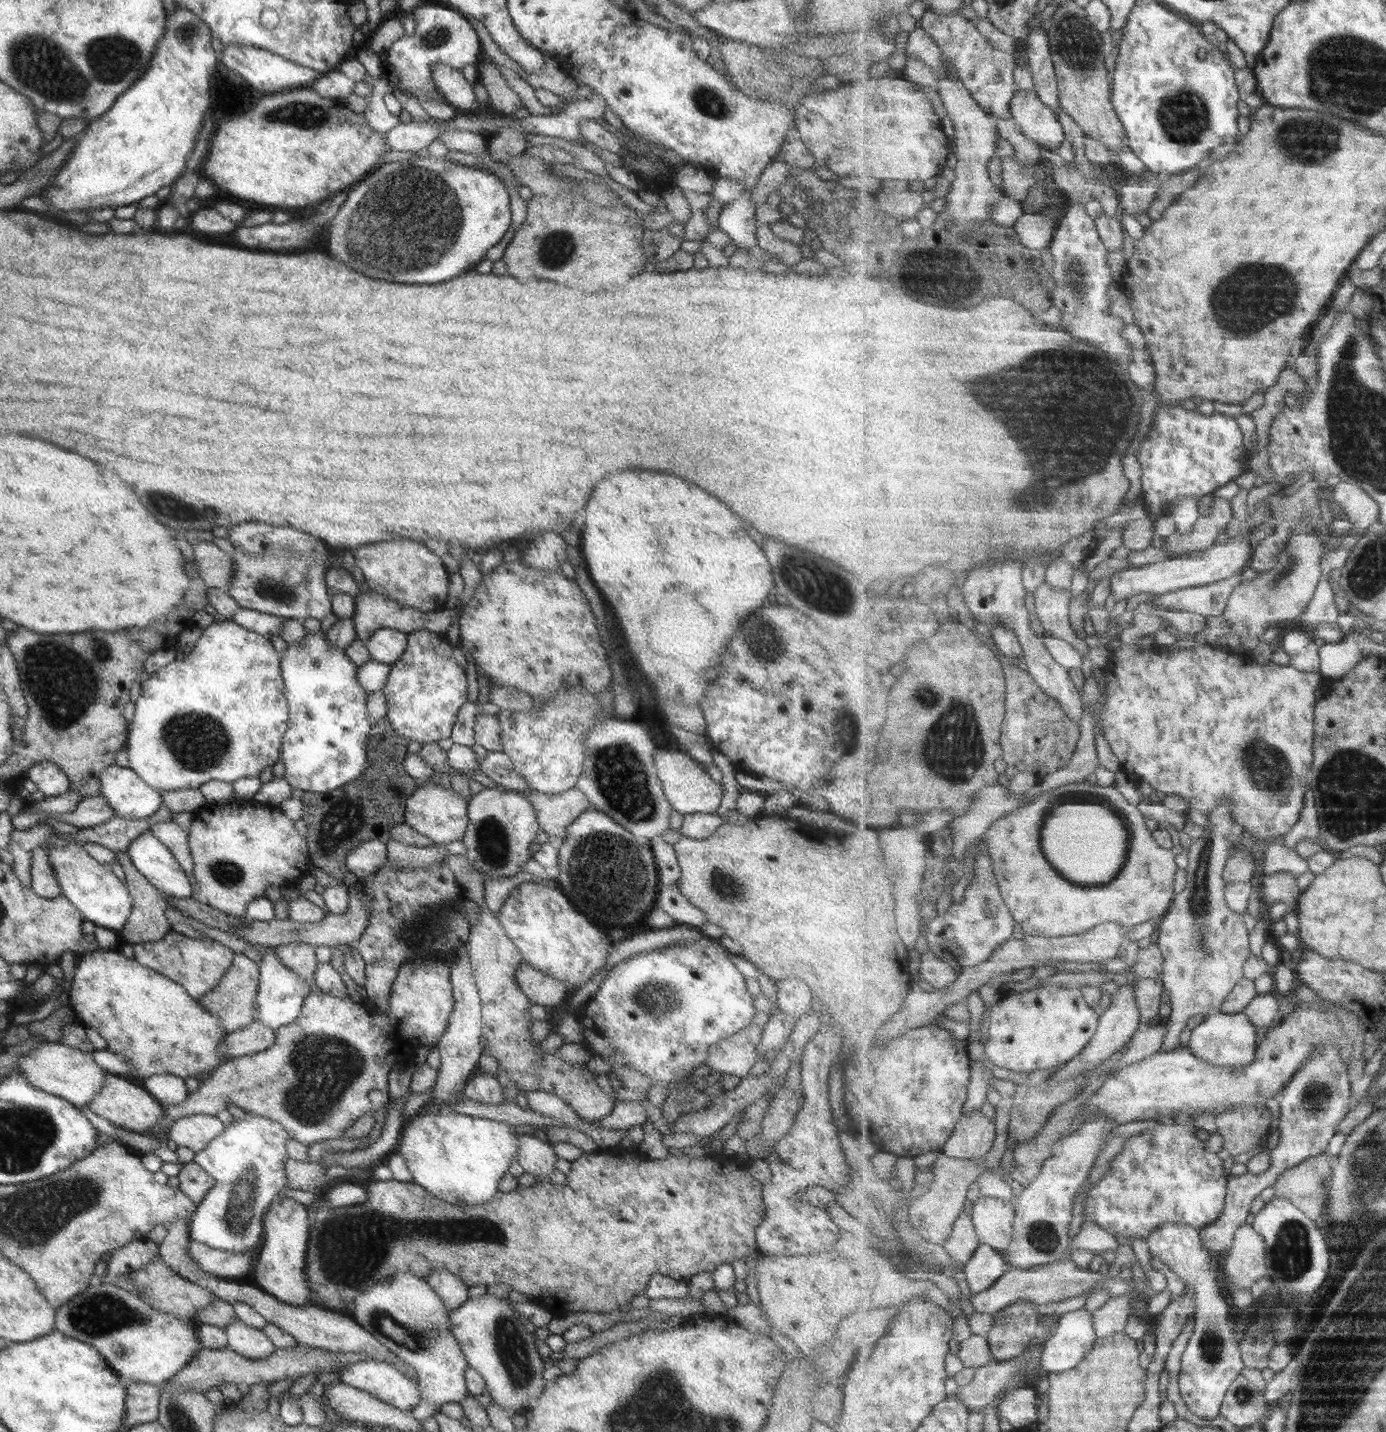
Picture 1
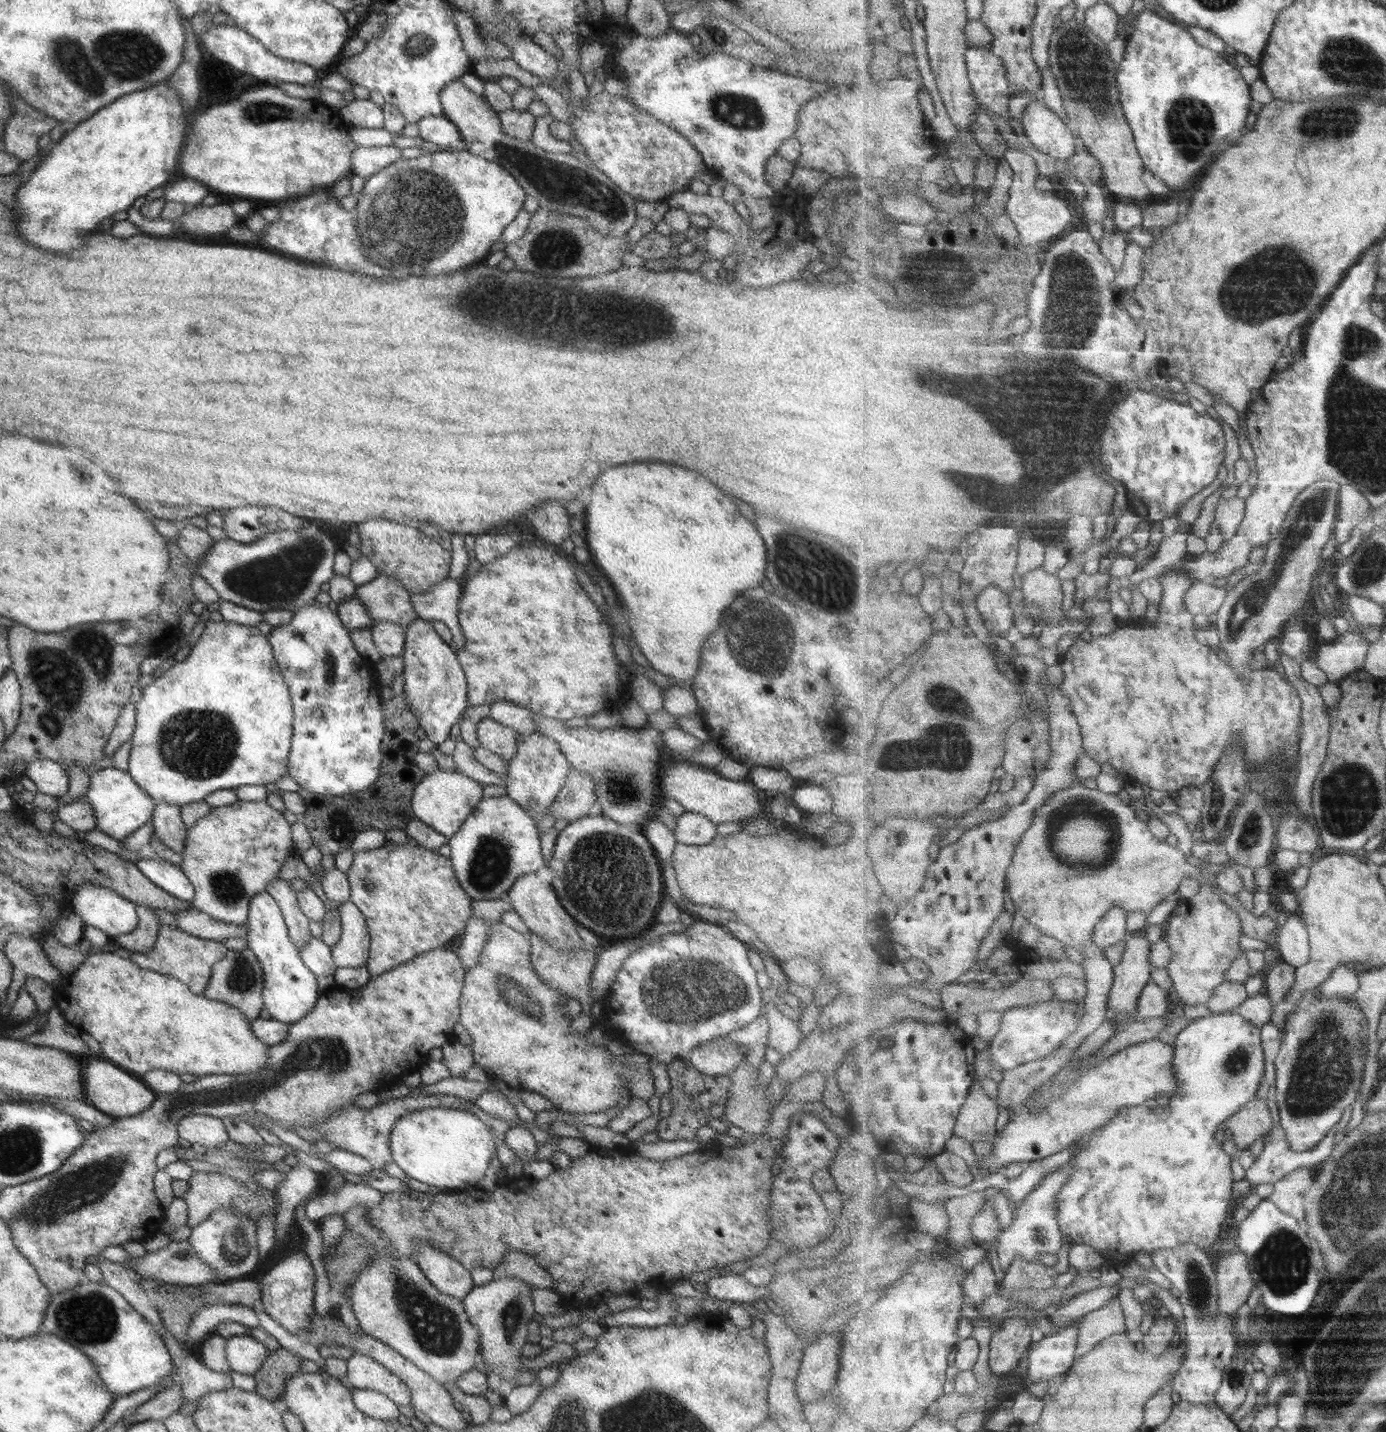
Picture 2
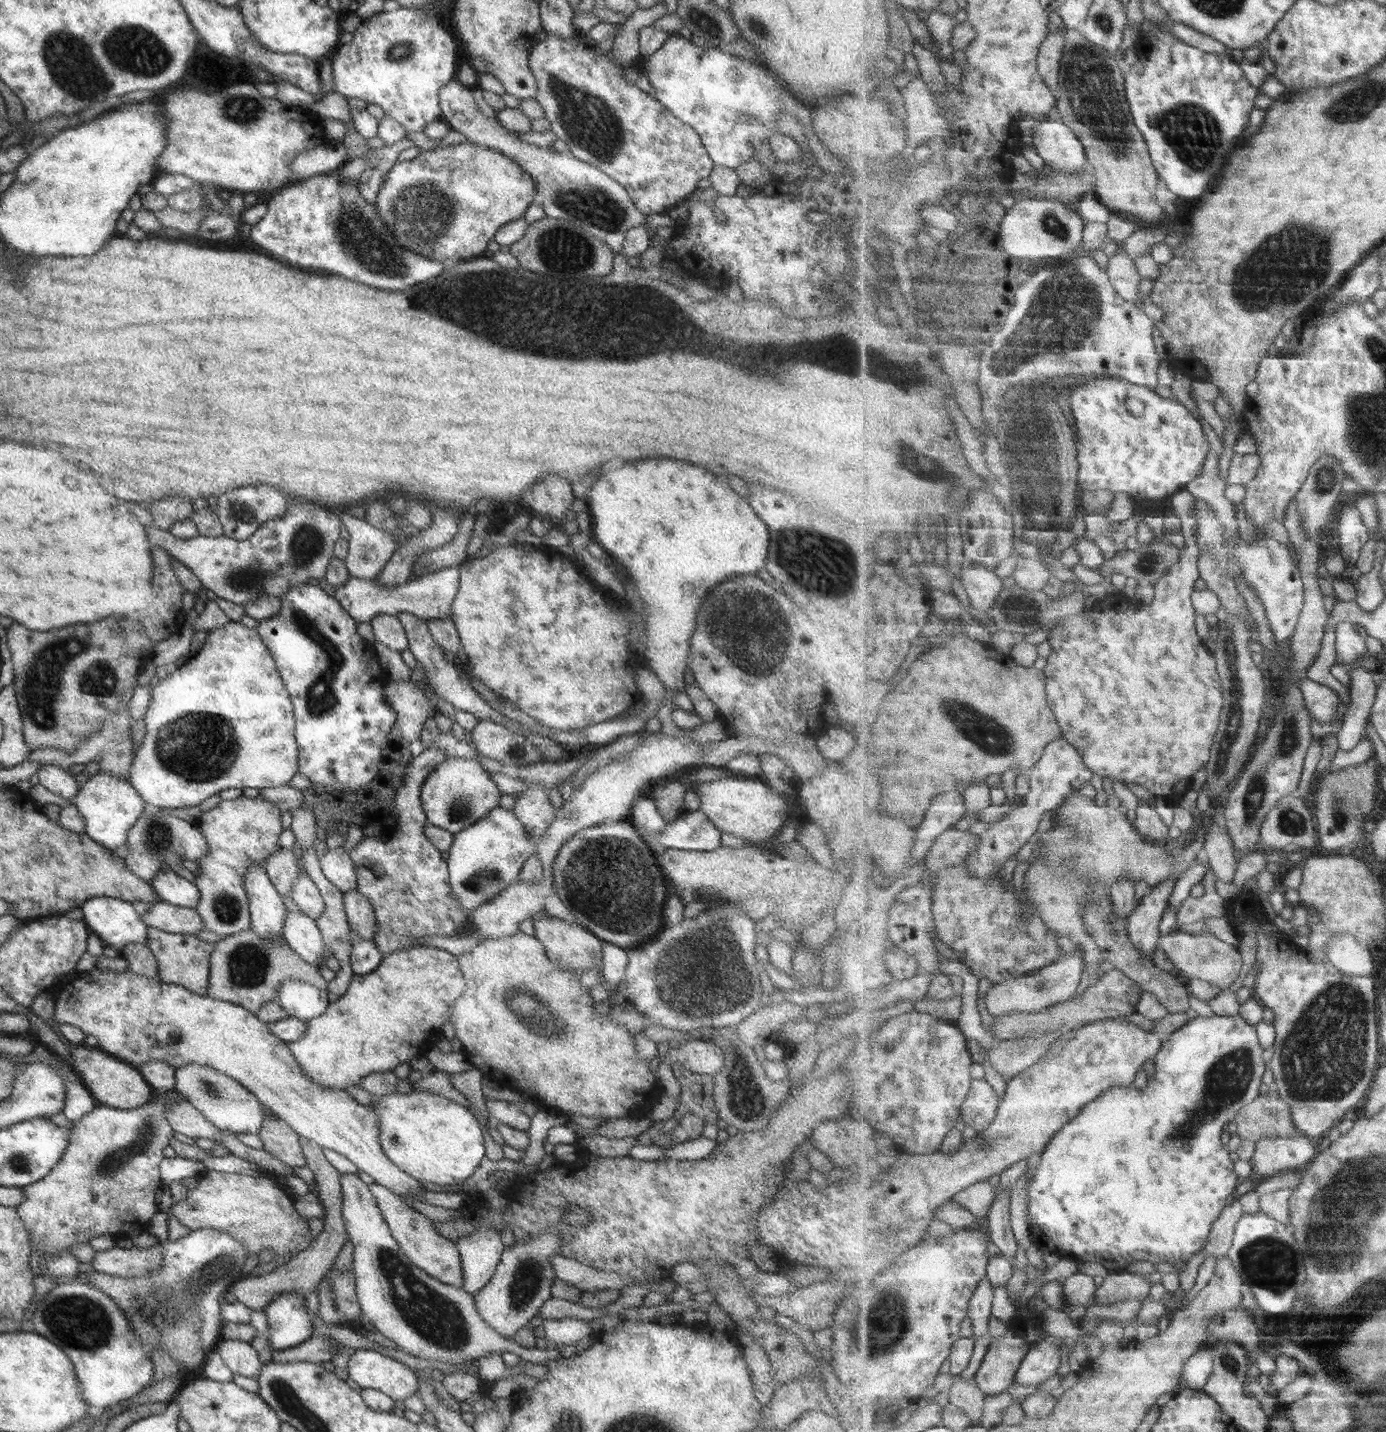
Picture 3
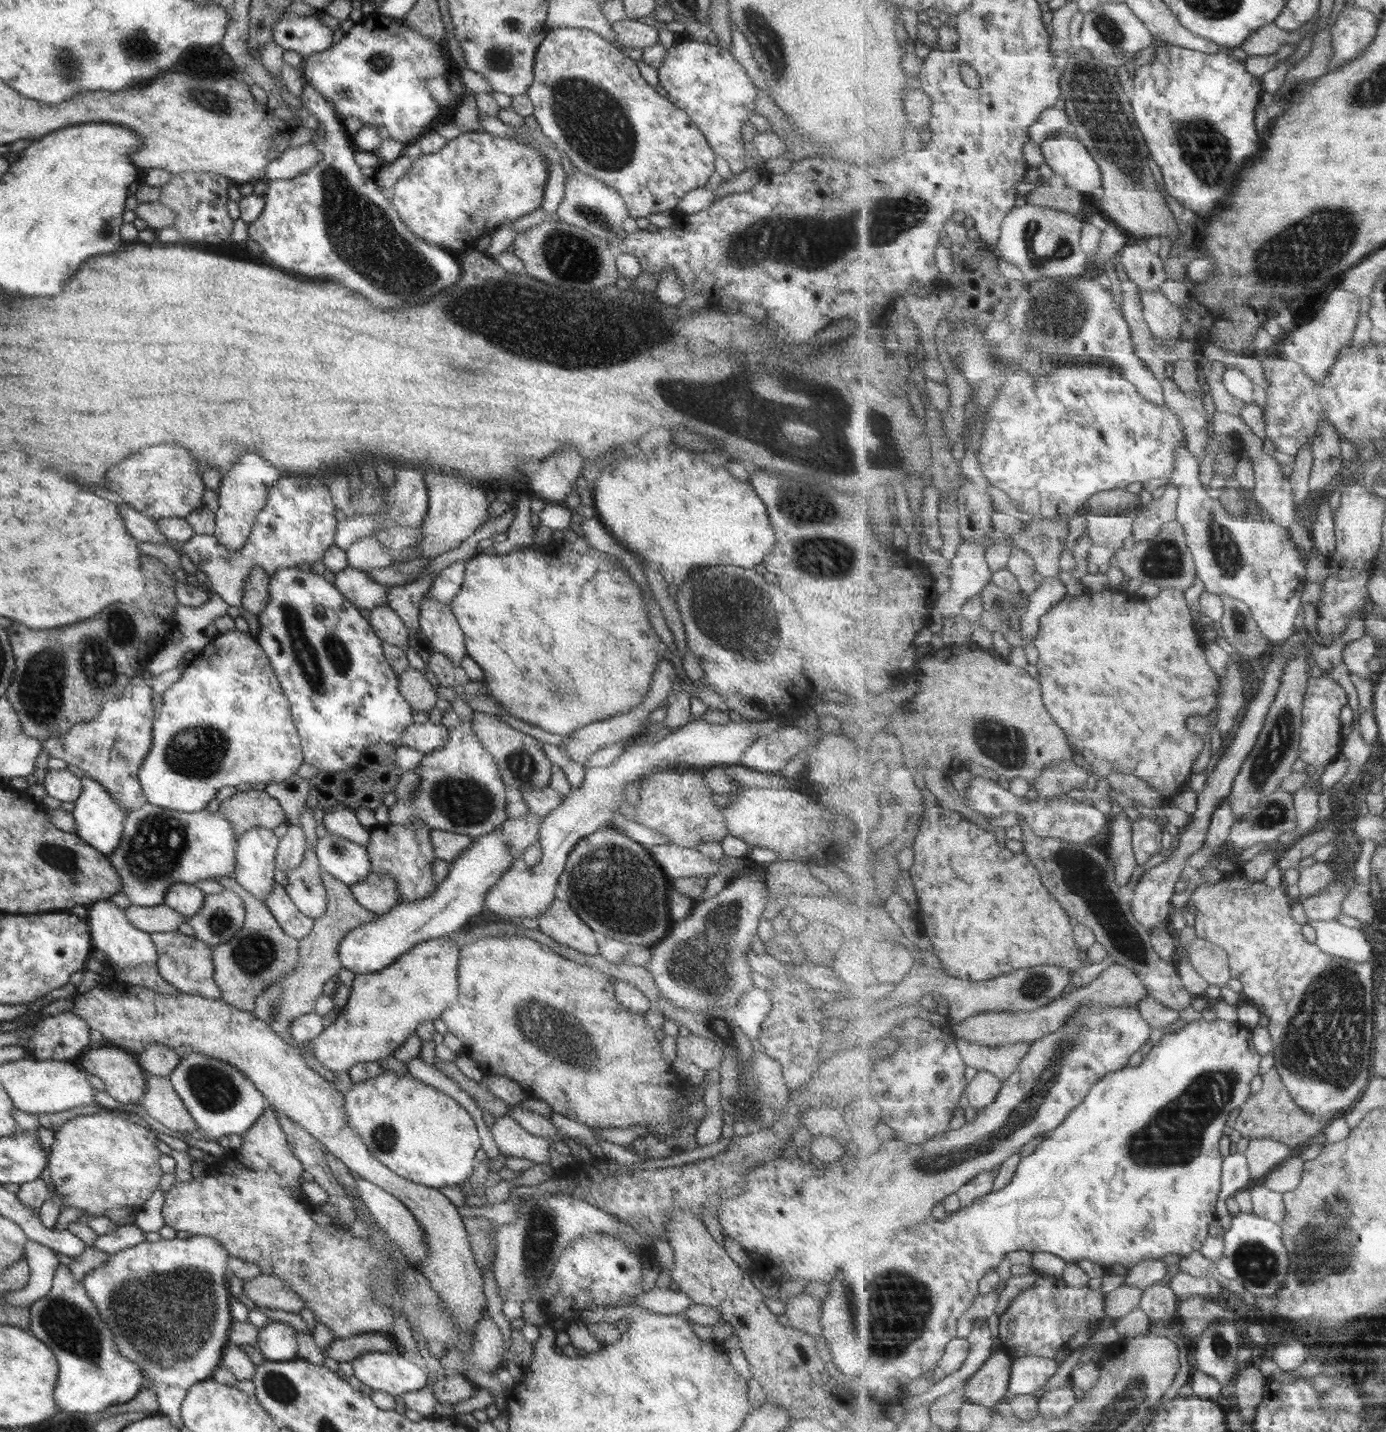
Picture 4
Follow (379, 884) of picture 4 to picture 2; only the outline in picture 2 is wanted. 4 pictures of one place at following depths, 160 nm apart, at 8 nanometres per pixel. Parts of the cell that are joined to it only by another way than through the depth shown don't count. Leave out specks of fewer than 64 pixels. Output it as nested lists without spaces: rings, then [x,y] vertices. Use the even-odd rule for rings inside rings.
[[[351,902],[336,906],[340,918],[339,940],[330,948],[333,965],[341,968],[366,966],[369,935],[359,909]]]

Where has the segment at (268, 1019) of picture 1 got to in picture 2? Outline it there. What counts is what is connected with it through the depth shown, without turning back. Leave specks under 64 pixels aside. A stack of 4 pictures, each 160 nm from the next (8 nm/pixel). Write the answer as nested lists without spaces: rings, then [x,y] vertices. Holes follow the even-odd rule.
[[[266,891],[256,894],[249,901],[246,925],[247,947],[263,971],[262,1010],[267,1011],[271,1019],[291,1025],[313,1010],[321,993],[317,988],[316,978],[303,965],[298,950],[287,934],[281,911]]]

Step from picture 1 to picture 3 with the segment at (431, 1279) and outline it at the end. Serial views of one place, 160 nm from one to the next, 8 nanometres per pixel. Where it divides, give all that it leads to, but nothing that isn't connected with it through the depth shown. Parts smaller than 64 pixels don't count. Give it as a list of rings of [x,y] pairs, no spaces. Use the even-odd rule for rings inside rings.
[[[362,1173],[360,1179],[367,1185],[369,1192],[374,1196],[377,1208],[389,1227],[389,1232],[399,1250],[425,1274],[447,1286],[462,1288],[462,1270],[460,1256],[453,1242],[443,1238],[433,1230],[432,1221],[401,1202],[395,1194],[384,1186],[378,1185],[368,1174]]]

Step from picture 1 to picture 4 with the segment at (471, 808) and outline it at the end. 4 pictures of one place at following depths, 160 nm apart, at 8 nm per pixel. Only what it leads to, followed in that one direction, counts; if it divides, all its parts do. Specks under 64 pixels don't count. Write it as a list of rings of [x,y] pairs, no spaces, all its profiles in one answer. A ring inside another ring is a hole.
[[[499,826],[473,838],[470,845],[449,864],[447,876],[438,882],[433,894],[415,902],[397,903],[371,922],[349,931],[338,946],[340,966],[353,975],[377,973],[393,964],[413,944],[460,931],[471,916],[481,912],[487,891],[512,867],[512,850]]]

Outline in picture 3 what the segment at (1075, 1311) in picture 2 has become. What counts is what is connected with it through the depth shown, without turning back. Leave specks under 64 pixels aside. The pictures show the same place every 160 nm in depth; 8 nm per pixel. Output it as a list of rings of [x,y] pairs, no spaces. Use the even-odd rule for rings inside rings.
[[[1110,1273],[1098,1287],[1093,1303],[1113,1304],[1123,1300],[1145,1300],[1153,1293],[1153,1286],[1146,1276],[1134,1273]]]

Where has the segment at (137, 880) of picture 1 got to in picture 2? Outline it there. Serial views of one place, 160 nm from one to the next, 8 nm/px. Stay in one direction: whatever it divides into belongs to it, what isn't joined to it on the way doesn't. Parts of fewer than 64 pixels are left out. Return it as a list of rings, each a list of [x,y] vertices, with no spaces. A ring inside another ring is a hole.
[[[134,904],[134,911],[138,920],[135,928],[130,933],[117,935],[113,940],[125,950],[145,954],[157,938],[160,922],[149,907]]]

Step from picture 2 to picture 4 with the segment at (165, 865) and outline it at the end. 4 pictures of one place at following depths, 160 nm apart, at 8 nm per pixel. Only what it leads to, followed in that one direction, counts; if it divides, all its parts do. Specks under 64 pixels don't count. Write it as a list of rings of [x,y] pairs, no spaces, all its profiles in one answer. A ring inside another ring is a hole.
[[[176,882],[166,888],[162,904],[189,918],[199,910],[203,897],[194,884]]]

